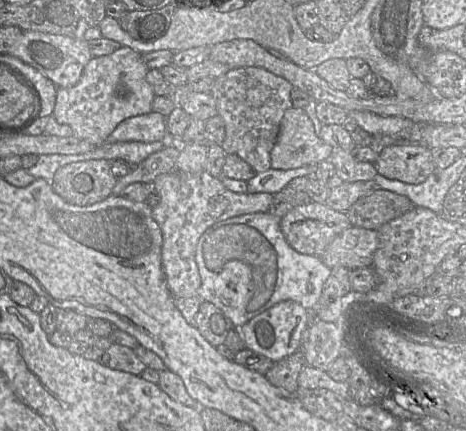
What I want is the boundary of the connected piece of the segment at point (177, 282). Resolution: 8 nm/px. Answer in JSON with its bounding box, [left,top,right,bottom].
[152,170,273,297]

